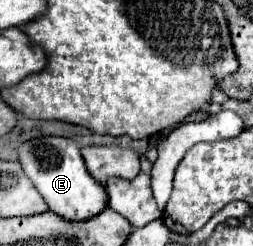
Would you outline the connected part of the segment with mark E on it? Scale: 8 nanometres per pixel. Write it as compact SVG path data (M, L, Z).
M40 136L26 140L18 146L18 162L28 174L40 196L46 200L48 208L66 220L86 220L96 216L108 206L106 190L100 182L92 178L82 158L80 146L72 138L64 136Z

